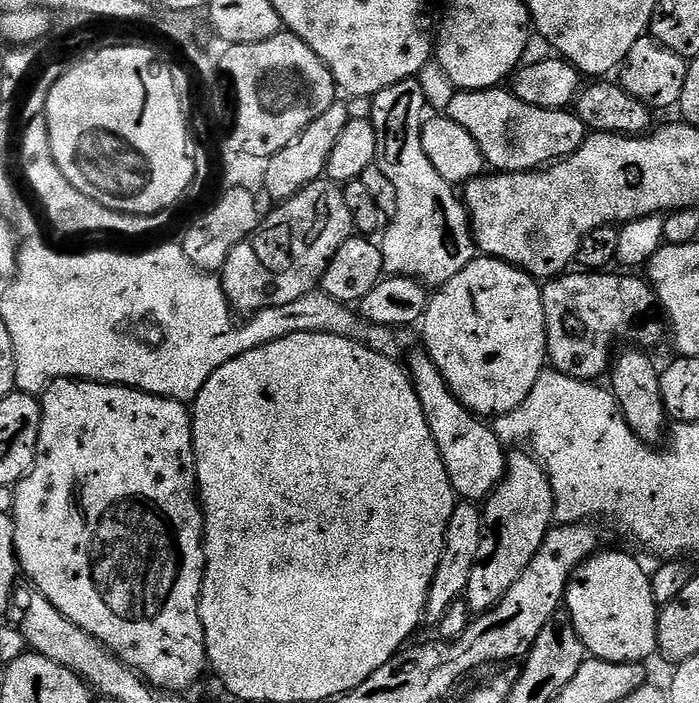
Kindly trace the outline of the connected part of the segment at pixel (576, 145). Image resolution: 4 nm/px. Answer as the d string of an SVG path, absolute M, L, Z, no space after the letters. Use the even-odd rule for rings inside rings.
M497 86L486 90L457 91L450 98L450 106L446 113L448 119L458 122L474 142L478 142L478 150L482 150L484 163L496 172L534 172L547 165L565 160L584 145L586 129L572 110L558 108L539 108L522 102L507 87Z

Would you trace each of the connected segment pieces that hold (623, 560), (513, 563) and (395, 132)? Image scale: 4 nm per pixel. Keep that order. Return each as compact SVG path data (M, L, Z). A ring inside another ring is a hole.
M597 551L572 577L566 593L566 615L595 659L619 664L648 662L657 655L658 619L649 573L624 552L604 551Z
M523 450L513 453L508 456L508 469L504 471L499 488L482 508L480 549L472 565L466 593L468 611L473 614L488 612L506 598L506 590L522 578L556 520L554 490L544 468Z
M413 78L398 82L371 97L371 102L370 119L378 134L376 164L382 174L386 174L390 182L394 182L394 190L398 193L398 210L390 218L382 236L384 271L388 276L405 276L411 280L419 280L425 286L439 286L450 282L454 274L461 272L470 261L476 259L478 249L476 240L472 237L472 225L468 223L468 209L464 207L457 189L446 183L438 170L434 170L430 158L426 158L426 150L422 150L422 130L428 103L420 81Z

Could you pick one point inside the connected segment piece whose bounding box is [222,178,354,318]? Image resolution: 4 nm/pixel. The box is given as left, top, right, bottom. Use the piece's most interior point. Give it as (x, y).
(286, 258)

